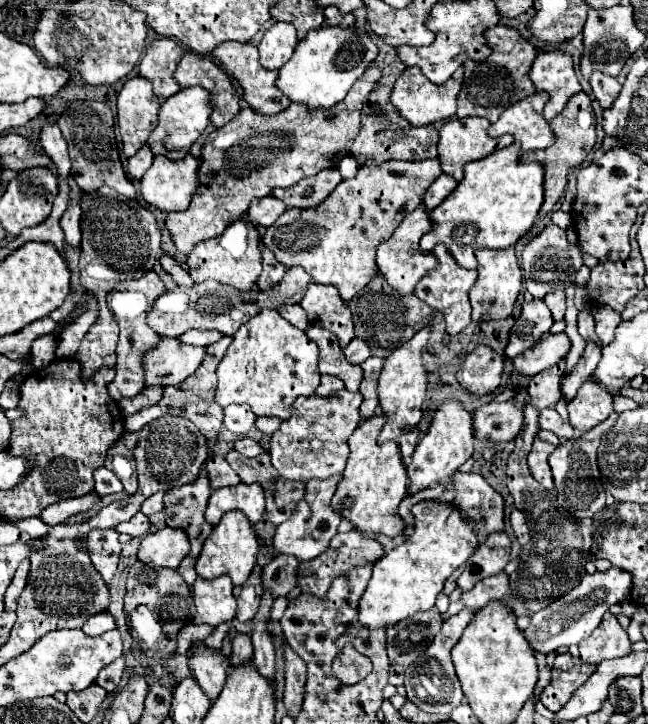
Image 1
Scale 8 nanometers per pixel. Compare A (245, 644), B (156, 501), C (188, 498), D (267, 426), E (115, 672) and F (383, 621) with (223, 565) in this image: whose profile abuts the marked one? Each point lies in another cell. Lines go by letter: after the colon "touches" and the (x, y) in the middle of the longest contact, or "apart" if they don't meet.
A: apart
B: apart
C: touches (200, 551)
D: apart
E: apart
F: apart

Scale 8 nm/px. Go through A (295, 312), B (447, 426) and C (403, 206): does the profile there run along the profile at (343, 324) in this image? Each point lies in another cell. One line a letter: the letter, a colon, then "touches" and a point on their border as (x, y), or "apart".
A: touches (305, 312)
B: apart
C: touches (335, 287)

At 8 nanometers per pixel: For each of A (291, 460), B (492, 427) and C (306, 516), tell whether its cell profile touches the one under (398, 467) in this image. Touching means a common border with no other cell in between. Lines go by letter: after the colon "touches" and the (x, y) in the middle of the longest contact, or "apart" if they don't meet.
A: touches (348, 446)
B: apart
C: touches (332, 497)

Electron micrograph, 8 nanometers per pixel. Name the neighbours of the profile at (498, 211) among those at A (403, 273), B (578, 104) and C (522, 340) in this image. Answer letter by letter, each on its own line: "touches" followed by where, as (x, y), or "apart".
A: touches (425, 233)
B: touches (543, 178)
C: apart

